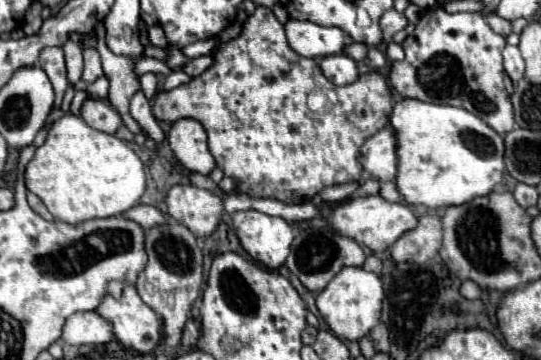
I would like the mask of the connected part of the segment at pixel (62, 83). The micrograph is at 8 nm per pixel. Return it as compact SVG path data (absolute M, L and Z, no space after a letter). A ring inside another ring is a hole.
M45 48L39 56L39 66L47 72L53 88L55 88L55 106L61 106L65 88L67 88L67 70L65 70L65 54L61 48Z

